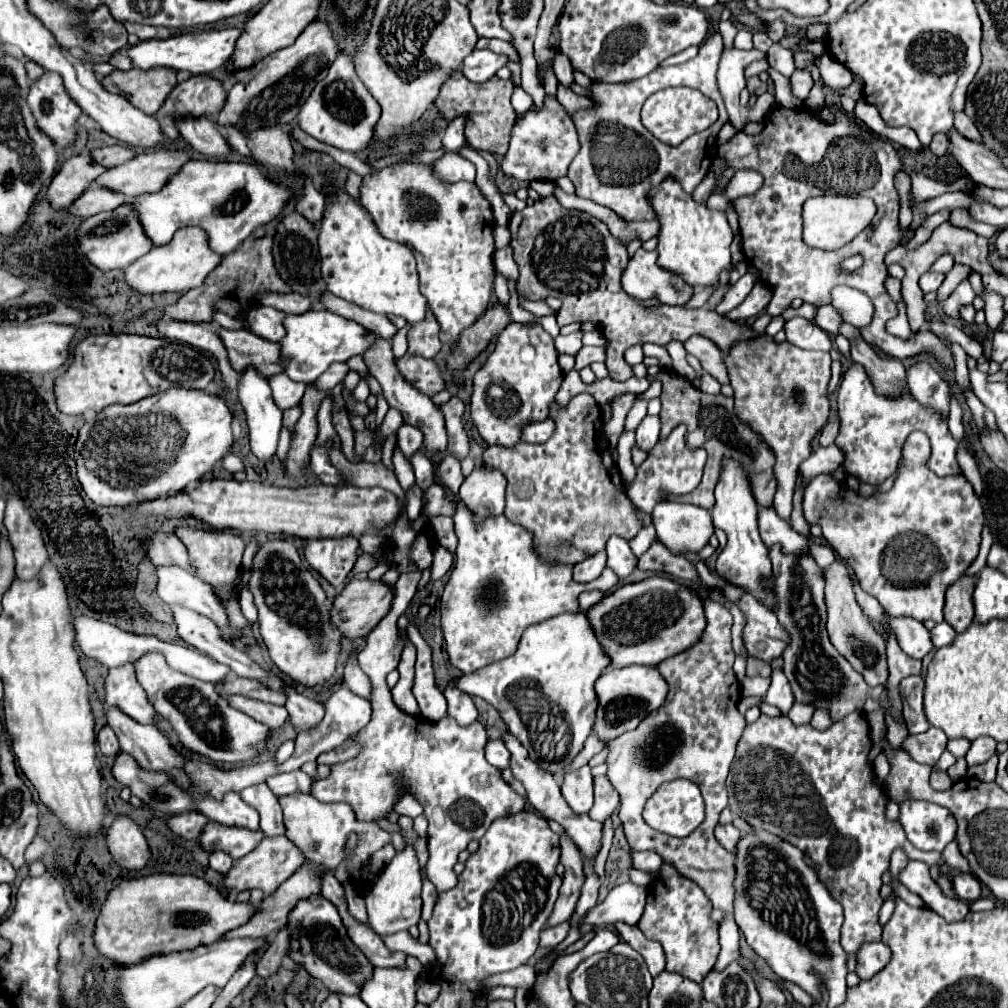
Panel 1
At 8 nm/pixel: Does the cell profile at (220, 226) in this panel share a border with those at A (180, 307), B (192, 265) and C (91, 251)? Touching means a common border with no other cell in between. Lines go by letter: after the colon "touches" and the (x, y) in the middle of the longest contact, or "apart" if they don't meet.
A: touches (237, 246)
B: touches (199, 227)
C: touches (141, 222)

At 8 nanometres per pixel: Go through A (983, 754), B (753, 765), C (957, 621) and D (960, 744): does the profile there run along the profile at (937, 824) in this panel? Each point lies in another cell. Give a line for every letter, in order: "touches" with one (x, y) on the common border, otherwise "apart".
A: apart
B: touches (912, 843)
C: apart
D: apart

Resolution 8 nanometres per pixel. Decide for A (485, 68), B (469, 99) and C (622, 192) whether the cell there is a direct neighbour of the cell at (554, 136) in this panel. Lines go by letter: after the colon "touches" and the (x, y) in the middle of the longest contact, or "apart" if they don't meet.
A: apart
B: touches (510, 137)
C: touches (579, 144)

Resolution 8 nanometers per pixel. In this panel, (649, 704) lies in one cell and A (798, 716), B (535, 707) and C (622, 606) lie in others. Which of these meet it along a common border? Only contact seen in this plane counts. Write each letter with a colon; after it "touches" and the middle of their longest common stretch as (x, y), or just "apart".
A: apart
B: touches (597, 696)
C: touches (634, 664)

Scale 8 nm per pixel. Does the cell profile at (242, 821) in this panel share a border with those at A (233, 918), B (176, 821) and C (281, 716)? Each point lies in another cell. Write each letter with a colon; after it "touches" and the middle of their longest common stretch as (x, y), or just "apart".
A: apart
B: touches (204, 814)
C: apart

